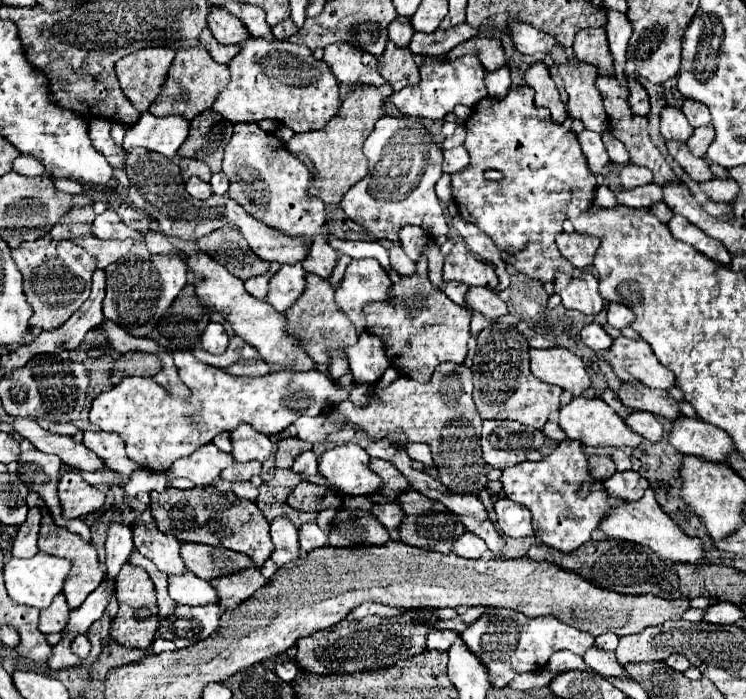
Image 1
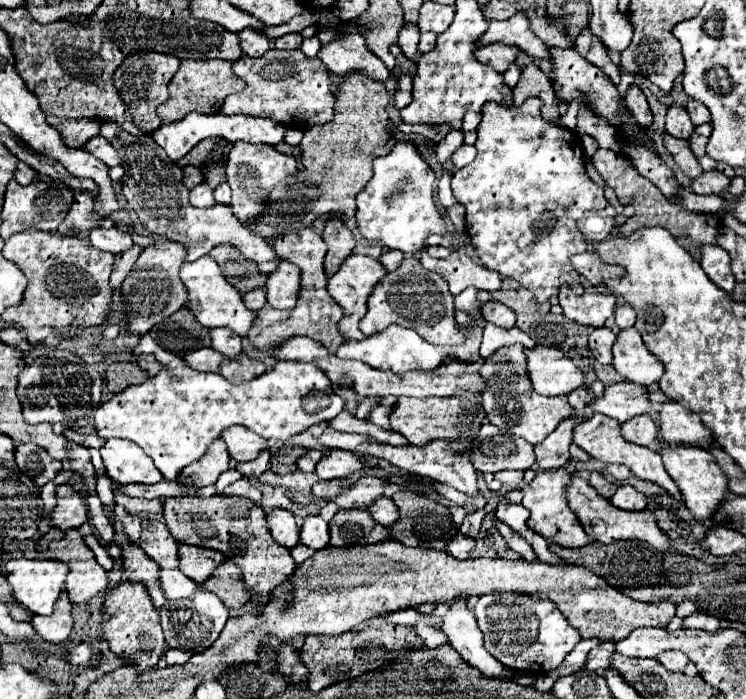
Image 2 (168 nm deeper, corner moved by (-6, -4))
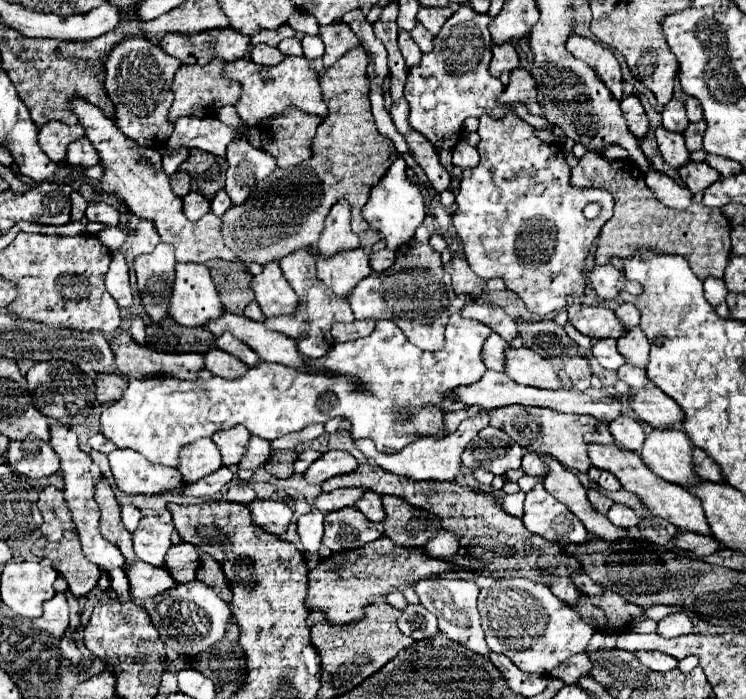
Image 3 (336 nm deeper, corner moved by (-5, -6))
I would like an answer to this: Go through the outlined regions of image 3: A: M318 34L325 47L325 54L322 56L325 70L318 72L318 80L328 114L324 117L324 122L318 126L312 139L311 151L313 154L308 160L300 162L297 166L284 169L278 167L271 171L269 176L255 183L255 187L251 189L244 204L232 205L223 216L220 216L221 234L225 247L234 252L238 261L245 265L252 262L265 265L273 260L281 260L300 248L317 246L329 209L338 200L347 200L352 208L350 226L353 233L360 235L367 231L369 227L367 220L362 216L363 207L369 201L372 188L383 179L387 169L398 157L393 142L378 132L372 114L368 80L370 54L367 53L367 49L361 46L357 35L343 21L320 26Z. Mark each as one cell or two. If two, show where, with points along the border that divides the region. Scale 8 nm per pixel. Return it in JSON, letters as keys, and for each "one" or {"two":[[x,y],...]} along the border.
{"A":{"two":[[360,45],[347,50],[329,66],[325,67]]}}

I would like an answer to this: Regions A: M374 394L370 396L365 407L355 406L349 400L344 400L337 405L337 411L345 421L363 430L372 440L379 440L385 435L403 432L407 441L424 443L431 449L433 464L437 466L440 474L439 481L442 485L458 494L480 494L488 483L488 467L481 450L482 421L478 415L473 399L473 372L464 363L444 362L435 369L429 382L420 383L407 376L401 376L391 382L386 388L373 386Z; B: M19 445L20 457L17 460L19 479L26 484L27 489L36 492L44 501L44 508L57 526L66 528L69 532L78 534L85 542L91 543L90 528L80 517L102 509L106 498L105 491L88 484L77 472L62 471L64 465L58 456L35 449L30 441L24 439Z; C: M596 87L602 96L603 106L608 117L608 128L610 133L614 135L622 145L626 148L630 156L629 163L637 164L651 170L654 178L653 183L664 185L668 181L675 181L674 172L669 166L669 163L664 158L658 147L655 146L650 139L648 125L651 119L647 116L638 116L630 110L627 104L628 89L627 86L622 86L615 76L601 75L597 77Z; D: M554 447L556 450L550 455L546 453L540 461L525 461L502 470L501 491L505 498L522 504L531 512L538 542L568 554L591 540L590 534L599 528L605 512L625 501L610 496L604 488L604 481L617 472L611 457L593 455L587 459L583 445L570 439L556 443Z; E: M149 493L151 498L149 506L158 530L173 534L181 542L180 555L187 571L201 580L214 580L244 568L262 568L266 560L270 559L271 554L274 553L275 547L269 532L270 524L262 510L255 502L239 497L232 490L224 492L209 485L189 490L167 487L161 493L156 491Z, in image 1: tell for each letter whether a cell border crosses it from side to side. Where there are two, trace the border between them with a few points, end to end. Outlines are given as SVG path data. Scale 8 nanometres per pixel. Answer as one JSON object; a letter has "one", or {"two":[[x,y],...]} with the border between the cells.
{"A":"one","B":{"two":[[62,471],[56,484],[56,495],[61,508],[60,513],[65,518],[79,518]]},"C":"one","D":{"two":[[588,459],[587,468],[589,473],[595,479],[603,482]]},"E":{"two":[[181,543],[197,542],[227,547],[244,553],[254,566]]}}

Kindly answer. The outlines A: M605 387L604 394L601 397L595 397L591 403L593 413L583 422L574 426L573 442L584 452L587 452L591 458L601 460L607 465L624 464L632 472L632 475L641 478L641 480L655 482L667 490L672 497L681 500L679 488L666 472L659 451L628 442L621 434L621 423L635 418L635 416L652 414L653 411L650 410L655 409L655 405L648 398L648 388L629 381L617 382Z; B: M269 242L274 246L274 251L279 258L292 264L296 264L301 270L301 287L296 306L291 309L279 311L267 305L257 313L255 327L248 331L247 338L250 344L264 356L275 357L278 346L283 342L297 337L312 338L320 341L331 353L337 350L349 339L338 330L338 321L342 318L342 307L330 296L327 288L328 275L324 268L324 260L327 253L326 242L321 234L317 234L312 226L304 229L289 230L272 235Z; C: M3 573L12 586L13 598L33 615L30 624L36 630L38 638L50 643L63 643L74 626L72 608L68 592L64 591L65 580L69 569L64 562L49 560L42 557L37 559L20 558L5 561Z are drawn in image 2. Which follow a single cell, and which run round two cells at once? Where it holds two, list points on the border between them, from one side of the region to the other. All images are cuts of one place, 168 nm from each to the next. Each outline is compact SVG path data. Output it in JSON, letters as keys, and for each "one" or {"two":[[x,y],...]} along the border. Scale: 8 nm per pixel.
{"A":{"two":[[593,413],[603,413],[621,422]]},"B":"one","C":{"two":[[63,589],[54,604],[54,609],[50,613],[47,615],[33,615]]}}

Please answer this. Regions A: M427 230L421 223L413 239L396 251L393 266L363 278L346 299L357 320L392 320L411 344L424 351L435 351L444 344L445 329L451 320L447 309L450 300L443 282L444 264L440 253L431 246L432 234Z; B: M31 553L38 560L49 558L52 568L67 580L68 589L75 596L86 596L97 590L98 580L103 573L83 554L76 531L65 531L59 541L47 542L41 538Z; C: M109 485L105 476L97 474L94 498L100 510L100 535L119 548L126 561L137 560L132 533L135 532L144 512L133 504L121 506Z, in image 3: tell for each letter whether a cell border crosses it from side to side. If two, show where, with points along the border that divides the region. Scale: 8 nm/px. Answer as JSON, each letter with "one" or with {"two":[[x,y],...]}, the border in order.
{"A":"one","B":"one","C":{"two":[[122,506],[120,518],[124,527],[131,533]]}}

